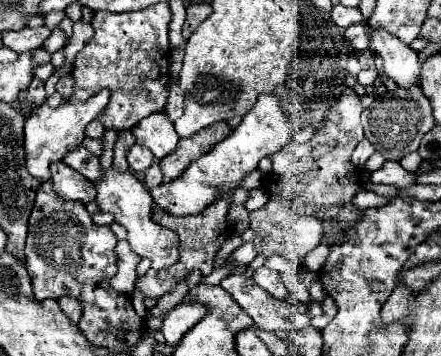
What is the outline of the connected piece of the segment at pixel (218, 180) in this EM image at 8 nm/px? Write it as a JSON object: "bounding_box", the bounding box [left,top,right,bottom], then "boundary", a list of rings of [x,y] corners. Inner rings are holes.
{"bounding_box":[149,94,297,216],"boundary":[[[261,94],[259,100],[255,102],[255,106],[243,116],[241,124],[223,142],[213,146],[213,150],[209,150],[209,154],[203,154],[201,158],[193,160],[189,164],[189,168],[173,182],[159,184],[157,188],[149,188],[149,194],[157,206],[165,208],[167,212],[171,212],[175,216],[199,214],[217,198],[219,186],[227,188],[227,190],[239,188],[243,176],[247,172],[255,170],[261,158],[279,152],[293,138],[295,130],[297,130],[297,126],[291,122],[289,114],[283,112],[279,96]]]}

